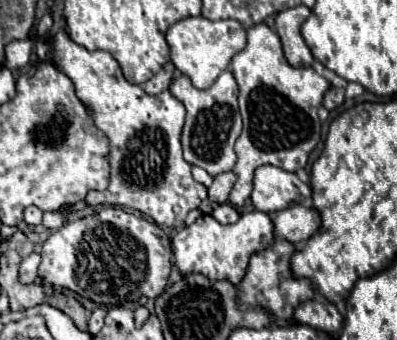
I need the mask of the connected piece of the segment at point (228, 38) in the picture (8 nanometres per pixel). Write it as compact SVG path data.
M196 16L172 24L166 32L166 42L170 46L170 60L174 66L188 76L196 88L206 88L226 70L232 56L246 46L246 30L238 20L208 20L204 16Z

